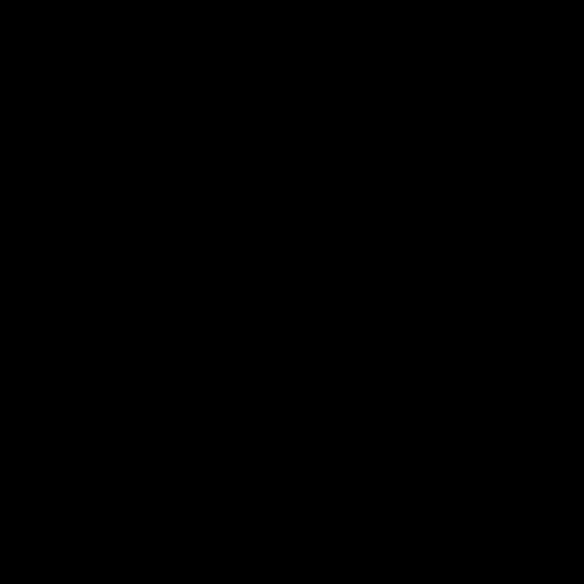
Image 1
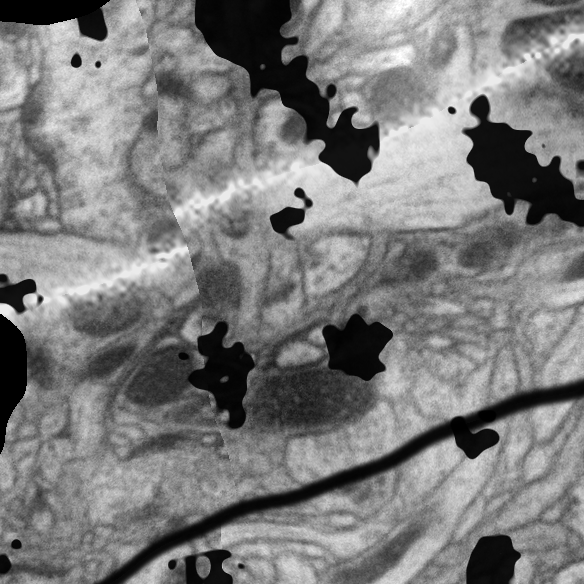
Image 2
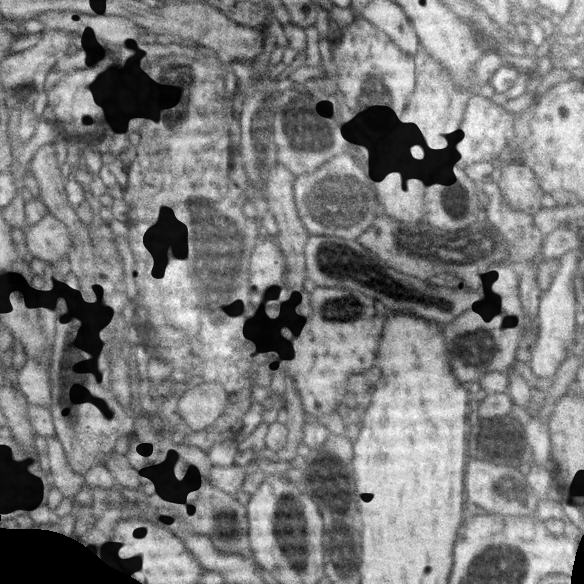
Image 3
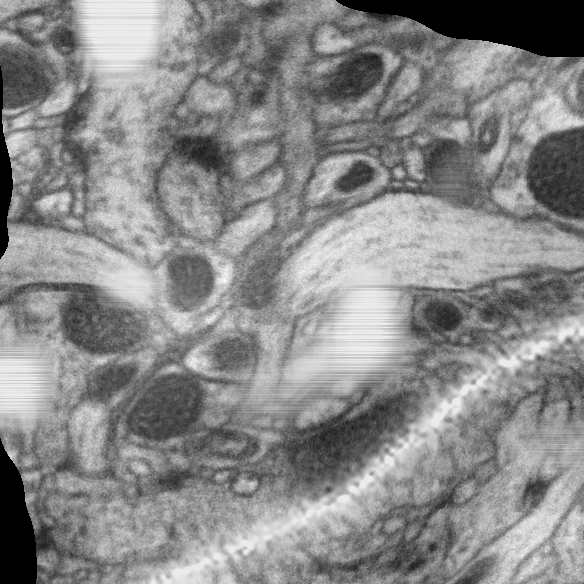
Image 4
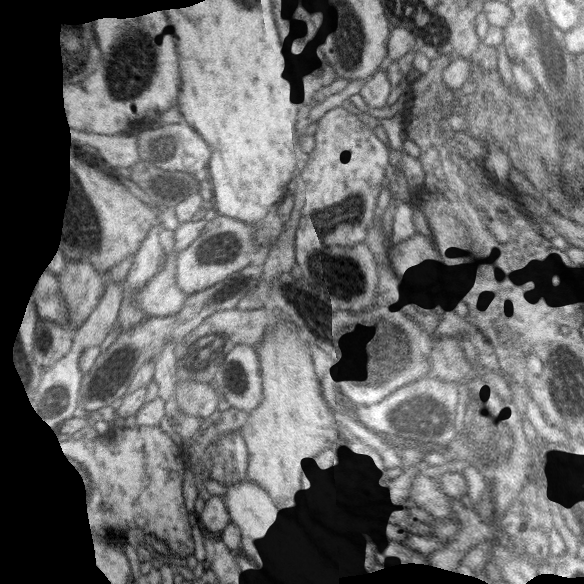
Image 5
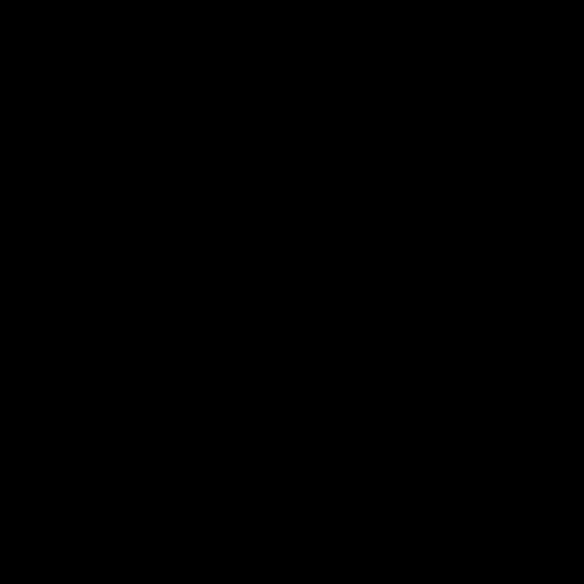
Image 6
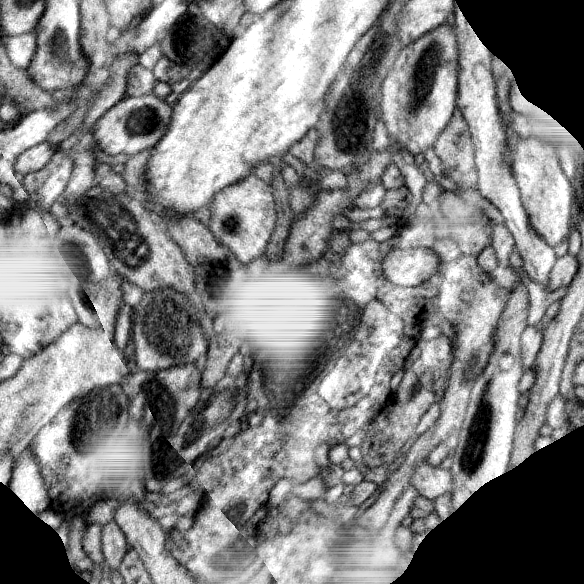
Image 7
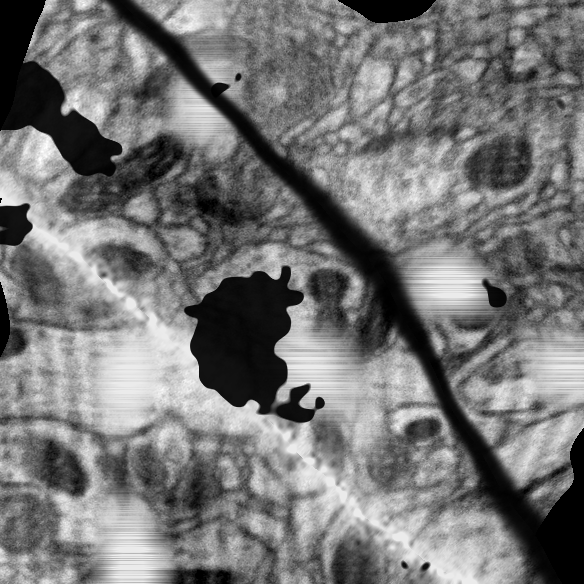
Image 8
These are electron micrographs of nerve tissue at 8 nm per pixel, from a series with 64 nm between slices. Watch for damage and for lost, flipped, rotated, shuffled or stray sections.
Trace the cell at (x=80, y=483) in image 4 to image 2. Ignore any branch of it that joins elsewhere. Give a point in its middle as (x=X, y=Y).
(x=51, y=457)

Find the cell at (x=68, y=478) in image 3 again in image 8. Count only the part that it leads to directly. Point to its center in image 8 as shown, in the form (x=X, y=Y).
(x=193, y=13)

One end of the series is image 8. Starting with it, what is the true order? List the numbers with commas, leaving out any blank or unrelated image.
8, 5, 3, 7, 2, 4

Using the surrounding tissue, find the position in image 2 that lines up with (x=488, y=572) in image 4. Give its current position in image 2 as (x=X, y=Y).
(x=436, y=519)

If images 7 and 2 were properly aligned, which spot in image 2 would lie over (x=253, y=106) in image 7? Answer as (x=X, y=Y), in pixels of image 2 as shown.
(x=419, y=176)

